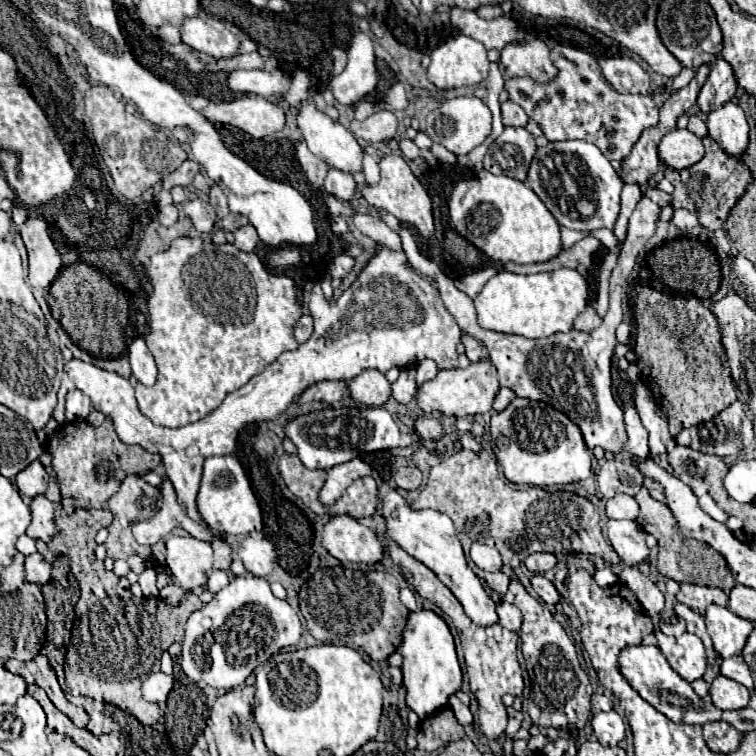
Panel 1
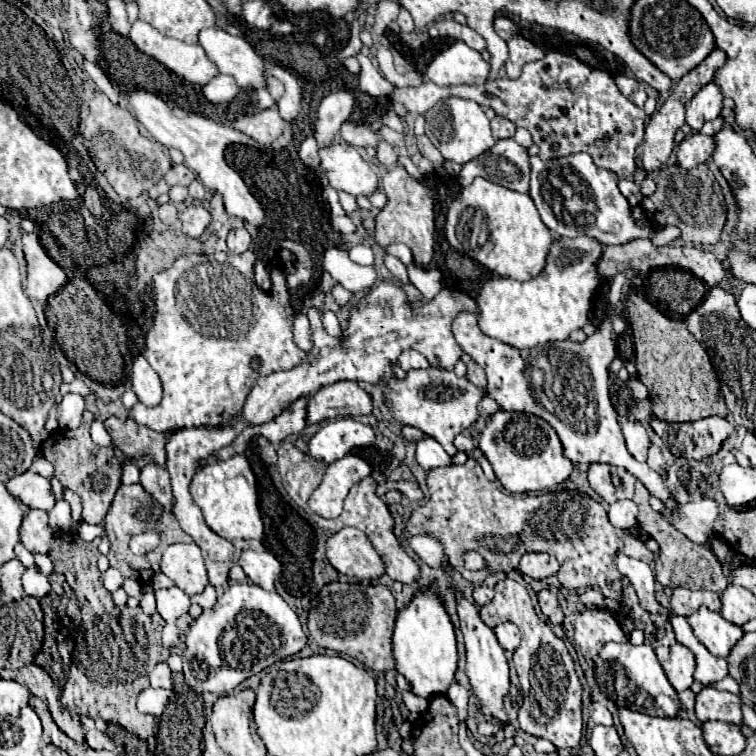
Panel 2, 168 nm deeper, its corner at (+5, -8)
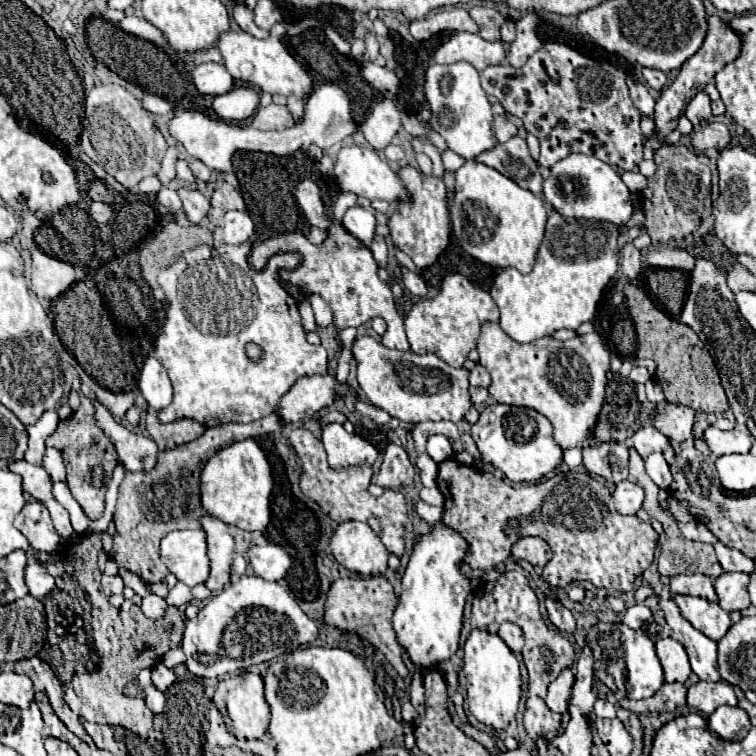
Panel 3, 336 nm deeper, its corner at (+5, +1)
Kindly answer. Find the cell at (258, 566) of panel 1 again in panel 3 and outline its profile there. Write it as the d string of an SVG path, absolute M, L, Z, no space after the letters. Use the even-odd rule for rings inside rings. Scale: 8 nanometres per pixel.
M267 543L263 547L253 545L247 551L249 563L257 577L263 577L267 581L279 581L285 577L287 569L291 567L291 557L283 551L283 547Z

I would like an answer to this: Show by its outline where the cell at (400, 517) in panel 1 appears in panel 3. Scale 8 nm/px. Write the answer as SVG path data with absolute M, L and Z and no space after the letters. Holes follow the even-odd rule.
M473 629L465 643L463 663L465 663L463 671L467 675L469 711L481 723L501 731L515 719L519 699L521 699L521 673L519 673L519 663L515 655L497 633Z

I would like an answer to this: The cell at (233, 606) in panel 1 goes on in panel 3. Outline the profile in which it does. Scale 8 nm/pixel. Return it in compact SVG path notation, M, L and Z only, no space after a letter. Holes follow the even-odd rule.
M241 575L221 593L213 595L195 619L187 621L181 649L187 657L185 665L193 675L213 679L239 673L281 653L291 653L299 645L315 641L315 637L317 625L279 583Z

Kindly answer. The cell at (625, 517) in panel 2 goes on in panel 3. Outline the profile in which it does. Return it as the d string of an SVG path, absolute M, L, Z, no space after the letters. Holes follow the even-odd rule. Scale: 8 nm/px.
M623 481L615 487L613 491L613 501L615 501L615 509L621 515L635 515L641 509L641 503L645 499L645 493L639 485L631 483L631 481Z

